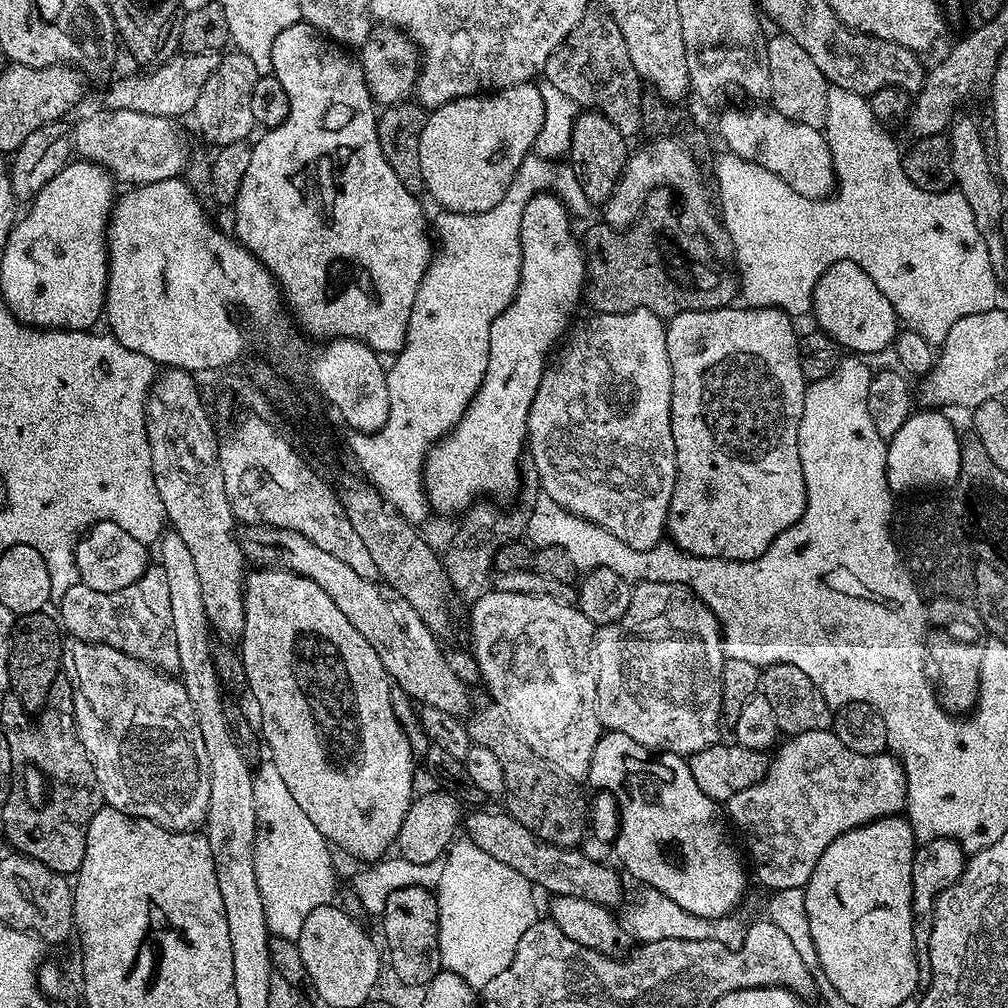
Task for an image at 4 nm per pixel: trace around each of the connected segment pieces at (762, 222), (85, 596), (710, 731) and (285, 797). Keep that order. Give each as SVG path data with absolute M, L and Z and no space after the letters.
M829 87L828 113L824 119L824 128L832 155L832 165L836 171L836 187L834 194L823 200L811 200L805 196L800 196L793 188L786 186L786 182L782 182L782 178L778 174L766 170L760 164L743 160L740 156L723 154L724 156L717 155L715 157L714 177L716 176L716 188L720 191L718 212L722 217L724 229L732 239L734 260L741 264L740 272L738 271L738 292L742 300L744 296L743 303L747 307L777 308L787 312L793 318L799 318L799 316L809 315L812 312L812 295L816 289L816 283L820 280L820 275L832 264L837 264L840 260L849 260L858 266L862 266L862 270L866 270L866 274L870 274L870 278L874 278L878 290L882 290L882 294L886 294L886 298L890 298L897 317L903 323L905 320L906 323L904 324L909 329L916 331L929 344L940 346L947 339L951 326L958 319L965 318L966 315L970 314L981 314L982 311L990 311L997 307L996 283L998 283L998 277L994 266L990 262L986 242L982 242L982 234L978 234L978 225L974 222L974 214L970 211L966 198L962 198L962 194L955 190L927 192L918 186L914 186L914 182L910 182L910 178L904 172L902 148L899 148L879 127L883 128L872 112L871 103L865 97L854 94L850 90Z
M150 566L142 578L113 592L99 592L90 590L90 586L85 584L75 584L66 590L66 598L58 601L58 608L63 627L67 631L69 628L72 631L69 633L75 639L122 650L128 656L138 658L143 664L150 664L165 674L175 673L179 669L178 646L172 633L170 589L164 568Z
M649 580L639 581L633 587L630 606L622 618L618 618L609 624L601 624L594 632L594 647L592 658L596 670L596 701L598 702L598 714L601 725L605 729L621 731L634 742L646 746L650 750L658 752L679 752L691 754L709 748L711 744L721 743L720 720L724 716L724 638L720 631L720 623L716 621L716 615L700 601L689 588L683 584L667 584L666 582L650 582Z
M271 762L260 766L252 774L256 803L254 874L258 874L258 890L262 890L262 906L266 910L269 933L297 941L310 912L315 907L333 903L332 895L336 892L333 849L318 826L306 818L294 794L286 790L278 766Z

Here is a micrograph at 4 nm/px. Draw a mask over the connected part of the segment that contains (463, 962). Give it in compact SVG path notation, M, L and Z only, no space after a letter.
M460 838L453 843L443 857L444 869L442 880L434 889L438 902L438 946L440 962L447 971L458 974L474 990L482 990L514 958L514 950L518 950L518 942L526 930L536 923L536 900L532 897L534 886L518 870L514 870L498 858L494 858L486 850L482 850L473 840Z

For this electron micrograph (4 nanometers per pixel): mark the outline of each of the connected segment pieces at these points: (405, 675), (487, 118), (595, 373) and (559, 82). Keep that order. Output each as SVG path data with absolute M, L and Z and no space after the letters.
M266 524L249 527L248 541L243 541L245 557L252 560L253 565L265 568L283 568L287 571L310 578L330 594L334 606L350 618L354 630L374 646L382 666L388 671L389 677L408 696L421 700L421 705L437 708L446 714L464 718L470 712L470 691L460 681L458 673L452 669L450 661L444 657L440 649L441 641L422 622L418 610L398 594L389 584L367 580L362 574L350 570L346 562L334 558L334 554L326 554L326 550L314 546L310 538L302 538L302 534L291 532L285 528L269 528Z
M529 82L499 89L495 94L477 94L451 100L427 113L418 142L418 158L422 162L424 188L440 203L445 212L478 214L498 206L518 174L525 156L532 152L534 138L542 130L542 94L540 84Z
M645 308L629 312L598 312L589 317L585 324L577 323L567 333L566 339L555 349L545 367L542 382L530 406L526 448L537 466L543 495L554 498L554 502L558 502L558 506L562 506L567 512L573 512L583 520L610 530L610 534L626 542L626 546L634 546L634 550L650 550L665 539L668 507L676 481L676 447L672 433L672 371L670 354L666 350L666 324L661 317Z
M590 7L582 18L578 18L578 26L574 26L574 30L562 38L554 54L546 58L542 76L581 109L595 110L610 118L626 138L632 138L635 132L641 131L642 81L634 70L634 62L630 62L626 38L622 38L622 30L618 30L618 22L614 22L607 8Z

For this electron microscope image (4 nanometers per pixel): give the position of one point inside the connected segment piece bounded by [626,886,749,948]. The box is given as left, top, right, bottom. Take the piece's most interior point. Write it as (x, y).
(651, 916)

